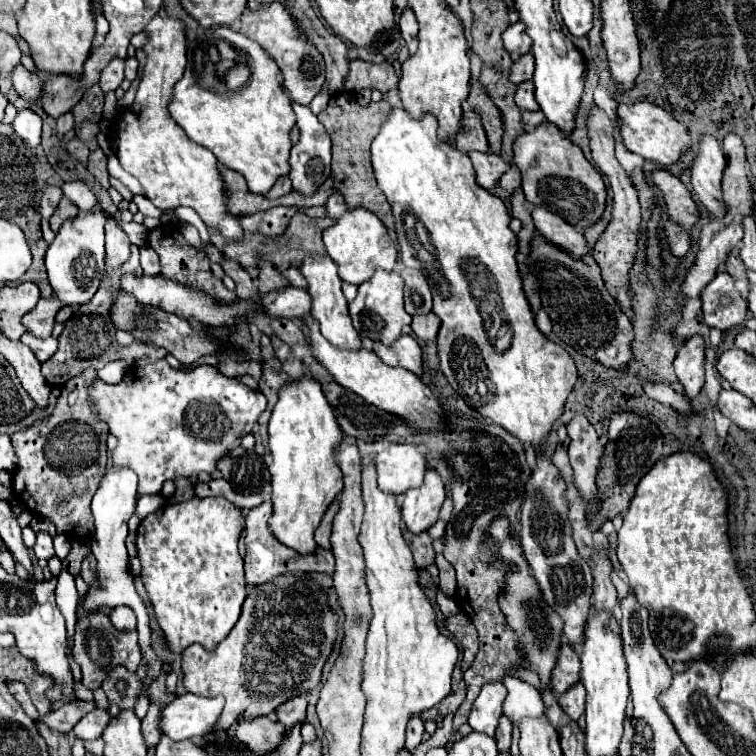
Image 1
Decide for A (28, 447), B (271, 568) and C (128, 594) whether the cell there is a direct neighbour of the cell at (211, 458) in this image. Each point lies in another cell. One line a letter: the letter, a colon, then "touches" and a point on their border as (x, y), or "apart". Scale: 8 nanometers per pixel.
A: touches (93, 409)
B: apart
C: touches (133, 472)

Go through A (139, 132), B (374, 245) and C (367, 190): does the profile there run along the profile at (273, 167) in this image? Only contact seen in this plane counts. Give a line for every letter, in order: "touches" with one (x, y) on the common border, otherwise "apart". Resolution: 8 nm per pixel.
A: touches (179, 125)
B: apart
C: apart

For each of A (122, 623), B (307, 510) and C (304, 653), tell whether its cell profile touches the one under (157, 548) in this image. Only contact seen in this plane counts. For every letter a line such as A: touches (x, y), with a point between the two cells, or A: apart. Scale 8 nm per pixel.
A: apart
B: apart
C: touches (226, 636)

